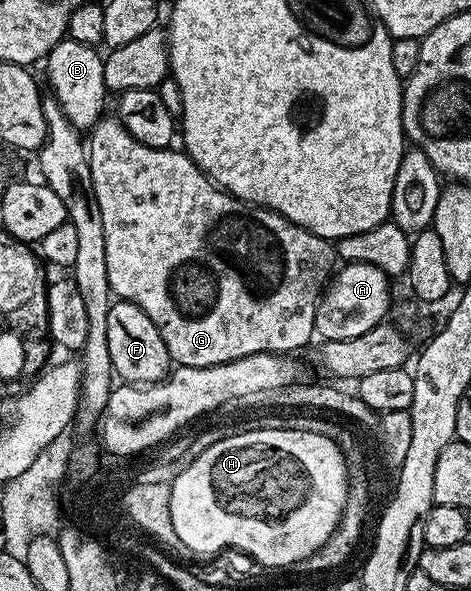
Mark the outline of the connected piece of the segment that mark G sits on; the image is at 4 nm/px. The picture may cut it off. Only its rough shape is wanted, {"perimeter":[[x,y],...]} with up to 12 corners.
{"perimeter":[[105,117],[106,277],[181,367],[314,339],[329,240]]}

